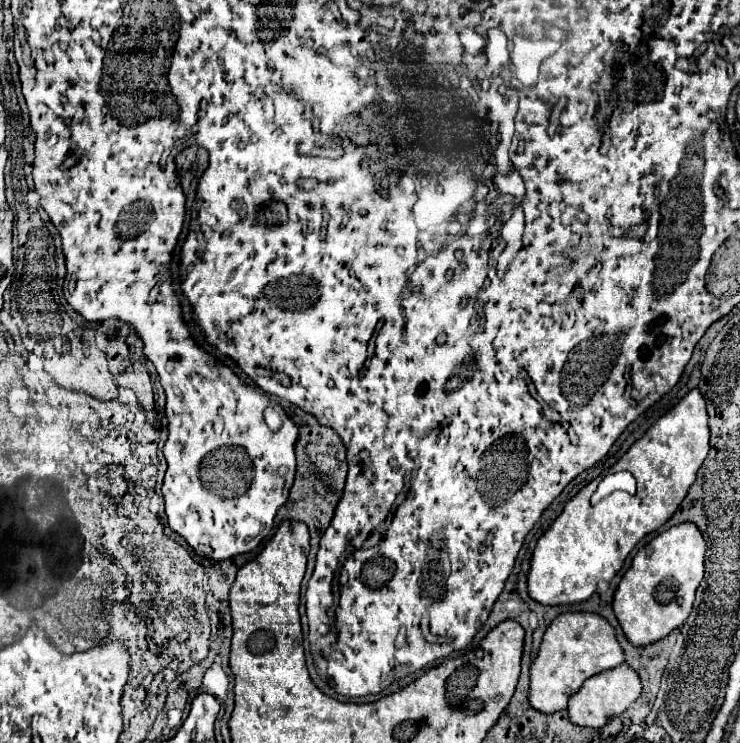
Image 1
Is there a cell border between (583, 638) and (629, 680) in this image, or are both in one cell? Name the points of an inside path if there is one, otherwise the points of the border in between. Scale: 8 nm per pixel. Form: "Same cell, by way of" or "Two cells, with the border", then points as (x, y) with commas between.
Two cells, with the border (567, 709), (570, 698), (580, 691), (582, 684), (585, 684), (588, 678), (626, 663)

